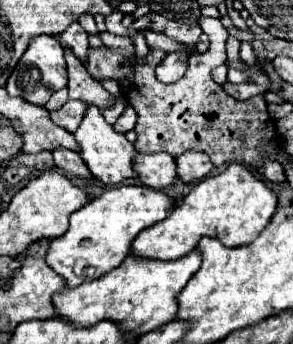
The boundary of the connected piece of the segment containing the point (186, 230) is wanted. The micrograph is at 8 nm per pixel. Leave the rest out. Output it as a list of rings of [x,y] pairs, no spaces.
[[[233,162],[221,174],[207,176],[199,184],[195,184],[195,188],[183,198],[181,206],[175,206],[165,220],[157,222],[151,228],[145,228],[135,238],[135,242],[133,242],[133,254],[143,256],[143,258],[175,260],[175,258],[181,258],[181,256],[189,254],[199,244],[199,240],[203,236],[219,238],[225,246],[243,246],[243,244],[249,244],[251,240],[255,240],[263,232],[263,228],[273,218],[275,208],[277,208],[277,196],[275,196],[275,192],[261,178],[257,178],[251,170],[247,170],[243,164]]]

